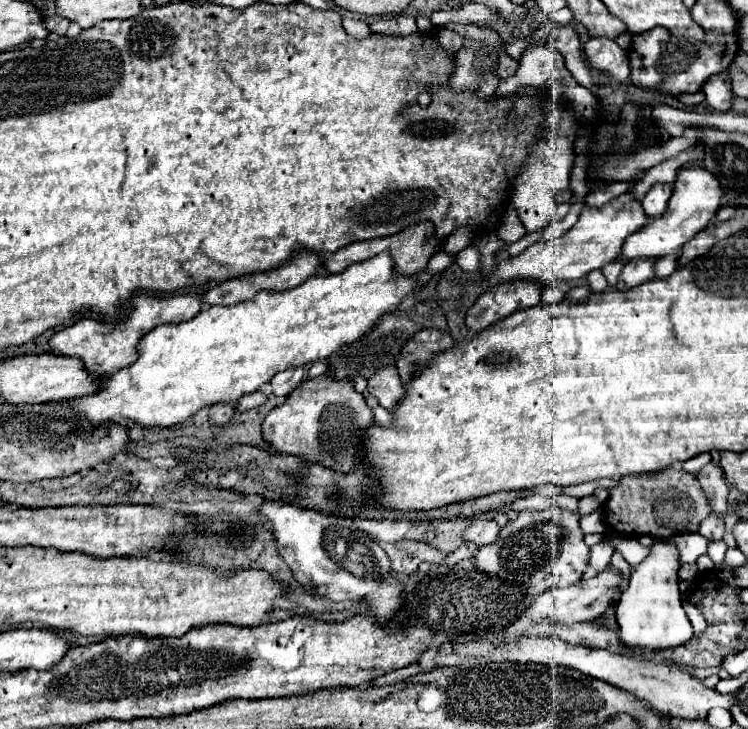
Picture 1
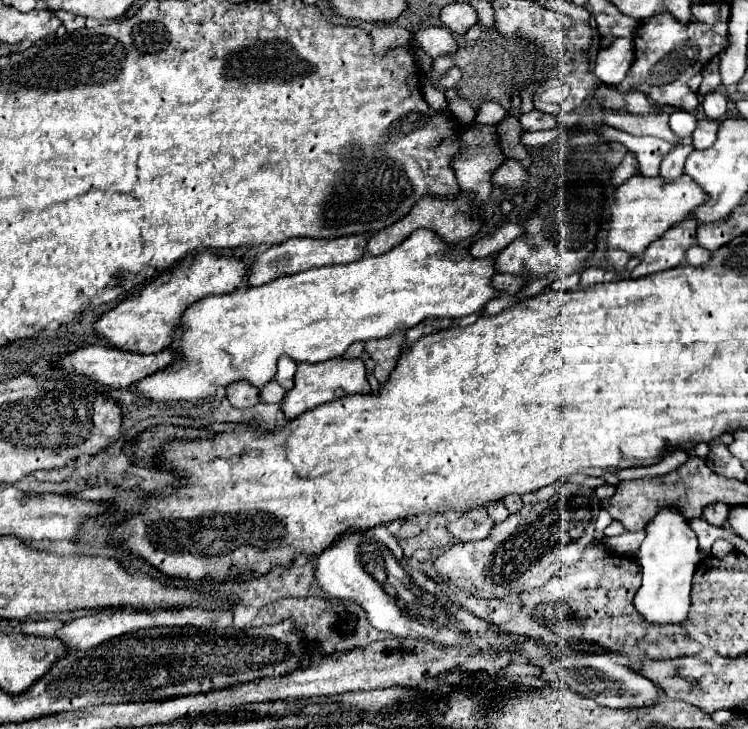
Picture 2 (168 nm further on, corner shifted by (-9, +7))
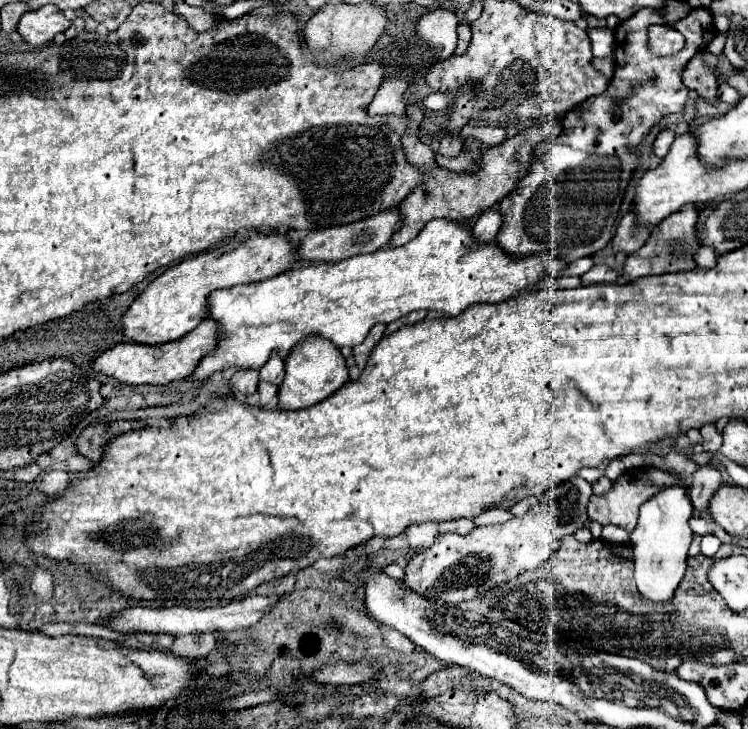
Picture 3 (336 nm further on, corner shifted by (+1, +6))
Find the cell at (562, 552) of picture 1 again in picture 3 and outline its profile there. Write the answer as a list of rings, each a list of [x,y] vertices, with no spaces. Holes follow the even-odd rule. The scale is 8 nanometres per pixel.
[[[572,477],[552,489],[546,491],[544,497],[540,497],[540,501],[530,507],[524,515],[520,517],[512,517],[506,523],[500,525],[486,525],[486,527],[476,527],[470,535],[462,537],[458,533],[446,533],[446,535],[438,535],[434,545],[420,551],[406,567],[406,575],[404,575],[404,583],[410,589],[416,589],[416,593],[422,593],[428,599],[440,599],[444,603],[462,603],[462,601],[470,601],[476,599],[480,595],[484,595],[484,591],[506,583],[526,571],[534,571],[540,565],[548,563],[552,553],[560,547],[560,539],[564,535],[572,535],[578,531],[580,525],[588,523],[588,515],[586,515],[586,505],[588,499],[592,495],[592,487],[590,483],[586,483],[580,477]]]

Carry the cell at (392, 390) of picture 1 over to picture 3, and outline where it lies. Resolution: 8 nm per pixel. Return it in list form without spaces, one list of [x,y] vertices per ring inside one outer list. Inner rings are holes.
[[[384,323],[374,325],[374,327],[370,329],[368,337],[366,337],[366,339],[364,339],[360,345],[352,347],[352,353],[354,353],[356,365],[360,367],[360,371],[364,371],[364,367],[366,367],[366,361],[368,361],[370,353],[374,351],[374,347],[380,343],[380,339],[382,339],[382,335],[384,335],[384,329],[386,329],[386,325],[384,325]]]

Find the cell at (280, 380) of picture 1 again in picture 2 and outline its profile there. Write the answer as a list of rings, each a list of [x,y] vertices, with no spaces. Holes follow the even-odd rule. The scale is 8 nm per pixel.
[[[280,356],[280,360],[278,360],[278,372],[276,372],[274,380],[276,380],[284,390],[292,390],[294,374],[296,374],[296,362],[290,360],[290,358],[286,358],[286,356]]]

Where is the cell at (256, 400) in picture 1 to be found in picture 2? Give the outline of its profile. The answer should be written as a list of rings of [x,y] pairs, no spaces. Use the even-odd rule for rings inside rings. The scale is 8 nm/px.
[[[270,380],[268,384],[262,386],[260,400],[262,402],[282,402],[284,400],[284,394],[286,394],[286,390],[276,380]]]

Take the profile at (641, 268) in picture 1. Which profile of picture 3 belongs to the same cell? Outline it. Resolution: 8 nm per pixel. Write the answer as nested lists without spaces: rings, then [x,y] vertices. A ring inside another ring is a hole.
[[[686,205],[684,209],[680,209],[680,213],[674,213],[672,217],[666,217],[660,225],[656,225],[648,241],[636,253],[628,255],[622,275],[624,281],[634,281],[636,277],[646,277],[646,275],[662,275],[662,273],[694,269],[696,265],[692,261],[692,255],[698,249],[694,235],[696,219],[698,219],[698,209],[694,205]]]

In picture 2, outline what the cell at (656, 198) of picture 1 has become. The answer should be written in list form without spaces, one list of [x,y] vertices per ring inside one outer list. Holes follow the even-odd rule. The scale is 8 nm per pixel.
[[[674,146],[662,160],[660,164],[660,176],[666,178],[666,180],[674,180],[678,178],[682,172],[684,172],[684,162],[686,162],[686,156],[692,152],[694,148],[692,146]]]

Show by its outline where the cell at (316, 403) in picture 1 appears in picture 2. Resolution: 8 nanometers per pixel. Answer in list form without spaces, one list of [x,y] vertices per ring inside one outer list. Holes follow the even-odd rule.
[[[334,358],[320,364],[304,362],[304,364],[298,364],[298,370],[294,374],[294,388],[286,394],[282,402],[282,412],[286,414],[288,420],[292,420],[306,410],[332,402],[338,396],[366,394],[366,392],[370,392],[370,384],[366,380],[366,368],[360,358]]]

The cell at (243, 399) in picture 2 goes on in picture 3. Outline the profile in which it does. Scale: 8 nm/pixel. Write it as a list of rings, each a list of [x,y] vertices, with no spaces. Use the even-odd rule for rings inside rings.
[[[236,371],[232,375],[232,379],[228,381],[232,391],[240,391],[244,395],[254,395],[256,393],[256,385],[258,385],[258,371]]]

